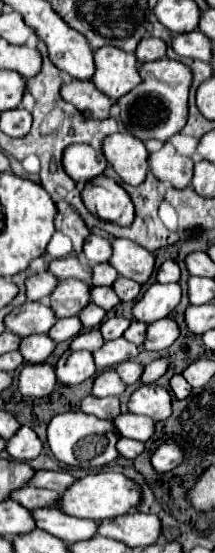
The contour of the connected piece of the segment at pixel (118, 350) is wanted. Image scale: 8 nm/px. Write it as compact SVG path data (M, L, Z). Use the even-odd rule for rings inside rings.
M120 337L120 339L114 339L114 341L106 341L104 349L98 349L94 353L94 361L96 361L96 367L100 371L104 371L104 369L110 369L110 367L116 367L122 361L136 359L138 353L140 351L138 351L136 345L132 345L130 341Z

